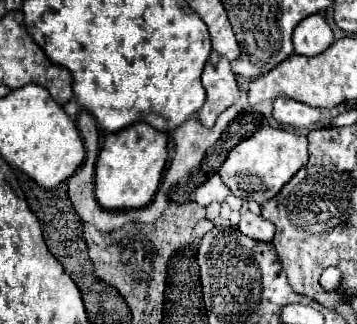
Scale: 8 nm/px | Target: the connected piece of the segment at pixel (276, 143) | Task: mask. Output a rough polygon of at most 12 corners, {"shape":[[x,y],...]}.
{"shape":[[260,127],[218,173],[262,205],[306,161],[308,139]]}

